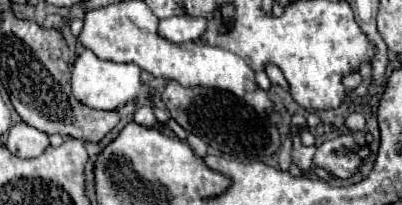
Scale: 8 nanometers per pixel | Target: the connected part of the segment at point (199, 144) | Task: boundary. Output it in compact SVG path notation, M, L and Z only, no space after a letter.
M189 133L187 135L187 143L195 151L195 155L199 155L199 157L205 157L207 155L207 143L203 139L199 139L199 137L195 137L195 135Z

